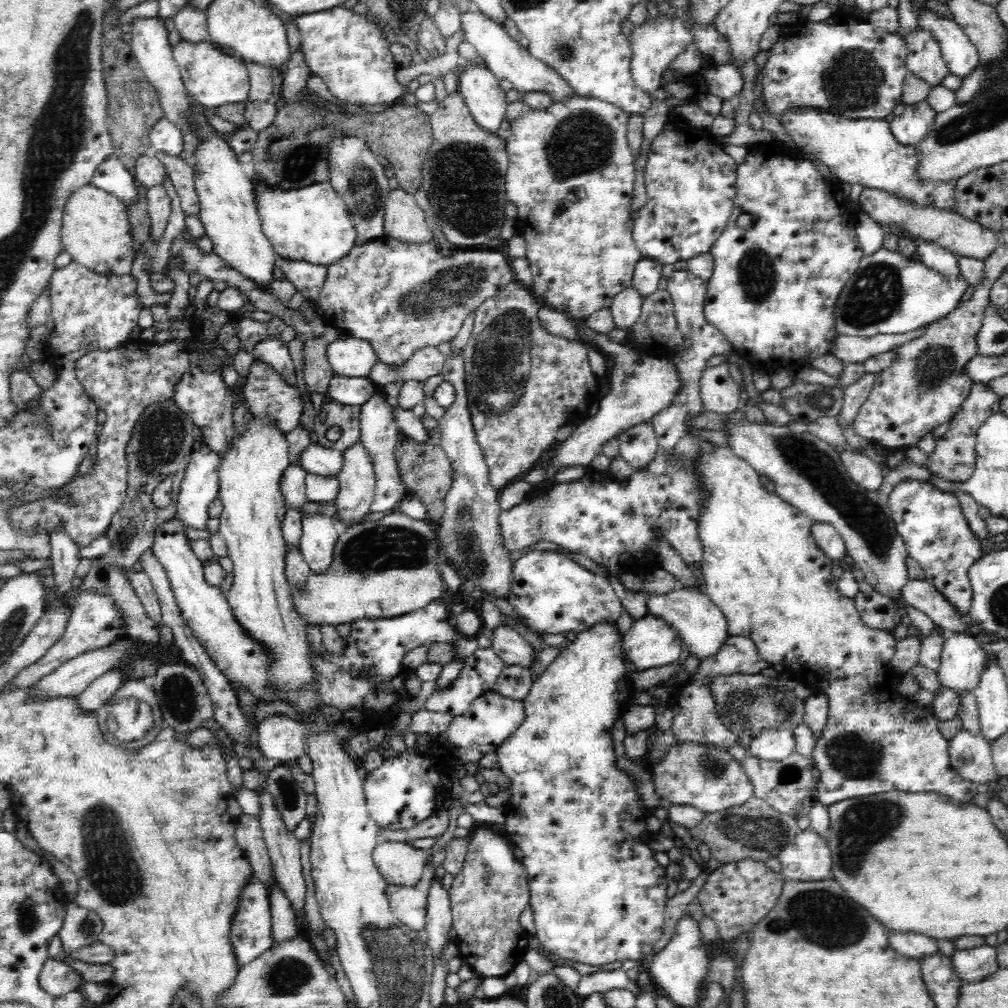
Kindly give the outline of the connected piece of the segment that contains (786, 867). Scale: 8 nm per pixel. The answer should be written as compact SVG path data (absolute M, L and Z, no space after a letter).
M810 829L798 833L792 845L785 846L778 853L778 858L784 880L806 883L833 879L829 844Z

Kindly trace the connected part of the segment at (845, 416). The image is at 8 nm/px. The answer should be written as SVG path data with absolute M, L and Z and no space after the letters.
M865 373L862 378L856 380L856 384L844 388L844 404L841 412L836 416L841 430L849 427L858 416L862 404L866 402L872 391L876 377L875 374Z

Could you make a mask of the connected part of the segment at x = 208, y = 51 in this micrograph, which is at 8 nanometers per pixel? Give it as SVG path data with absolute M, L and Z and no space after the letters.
M180 41L173 46L174 60L178 63L185 87L194 103L206 108L246 101L250 85L246 63L223 54L211 41L190 43Z

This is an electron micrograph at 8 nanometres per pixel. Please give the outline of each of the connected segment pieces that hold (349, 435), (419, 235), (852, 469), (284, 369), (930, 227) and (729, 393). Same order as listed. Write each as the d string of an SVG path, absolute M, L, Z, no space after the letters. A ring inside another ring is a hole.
M334 401L323 404L314 424L318 444L340 453L348 450L354 446L354 442L361 439L360 416L362 416L360 406L347 406ZM333 427L338 427L341 434L338 440L331 441L326 437L326 433Z
M399 187L385 202L385 236L405 243L432 243L433 234L414 197Z
M848 448L840 453L840 458L847 474L856 484L871 491L878 491L882 486L885 476L882 475L881 466L874 460L864 454L849 452Z
M264 338L254 344L252 354L262 359L262 362L271 366L273 370L278 371L288 385L296 387L296 373L290 357L289 342L279 338Z
M864 187L860 193L859 204L860 210L884 228L888 229L892 225L897 225L915 238L942 246L958 257L984 260L995 249L1004 247L1000 235L988 227L983 227L980 223L972 222L956 213L949 212L947 209L917 206L915 202L909 202L905 198L899 198L895 194L886 193L884 190Z
M724 359L721 364L705 367L703 370L699 387L705 411L719 416L730 416L742 408L741 392L728 371L731 363L729 359Z

